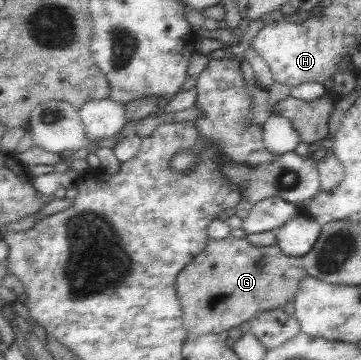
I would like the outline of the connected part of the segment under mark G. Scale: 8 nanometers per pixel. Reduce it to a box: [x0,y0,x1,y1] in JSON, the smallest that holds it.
[176,236,308,341]

